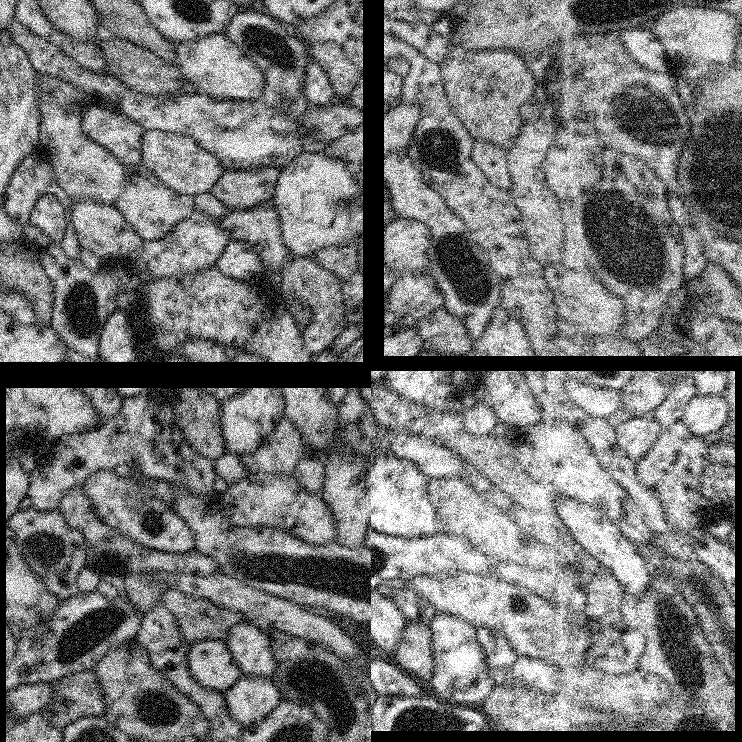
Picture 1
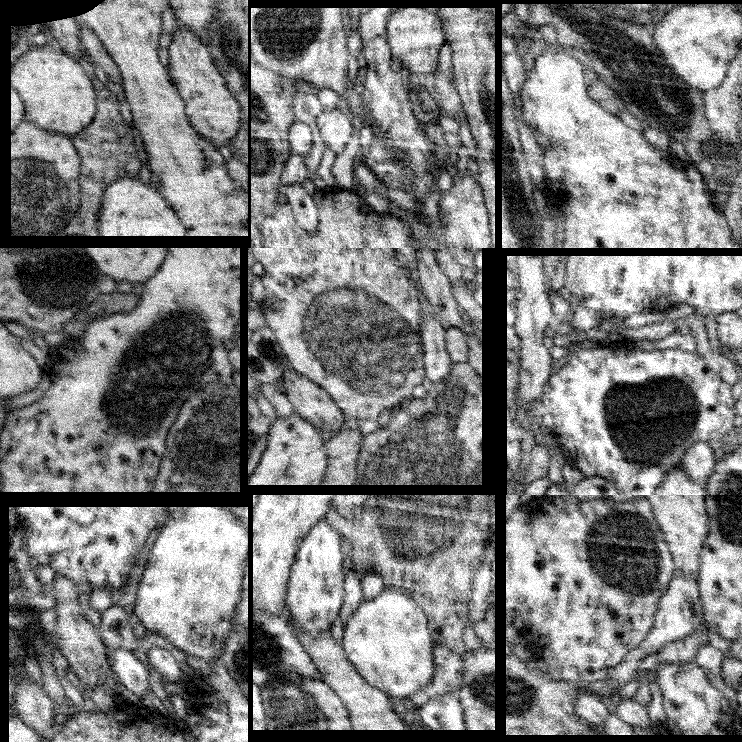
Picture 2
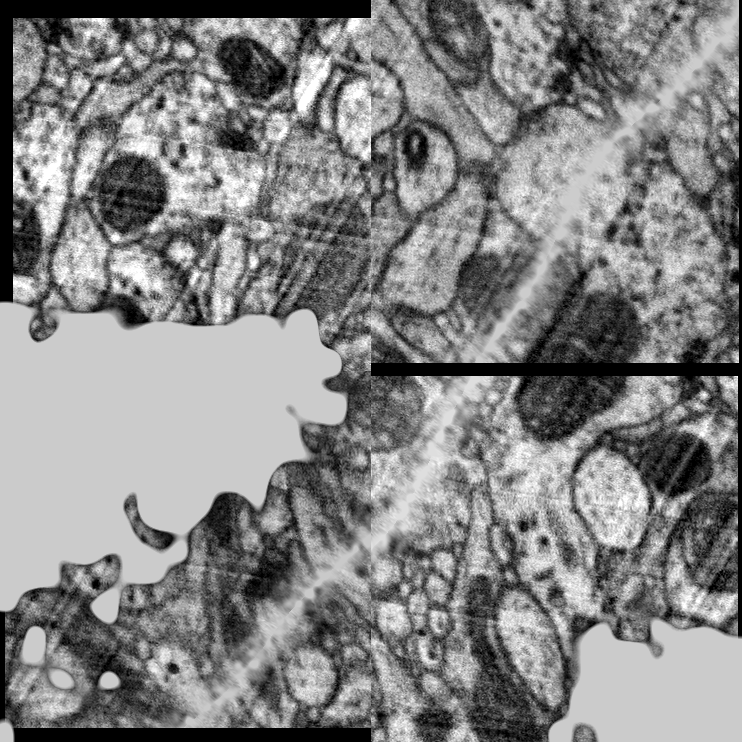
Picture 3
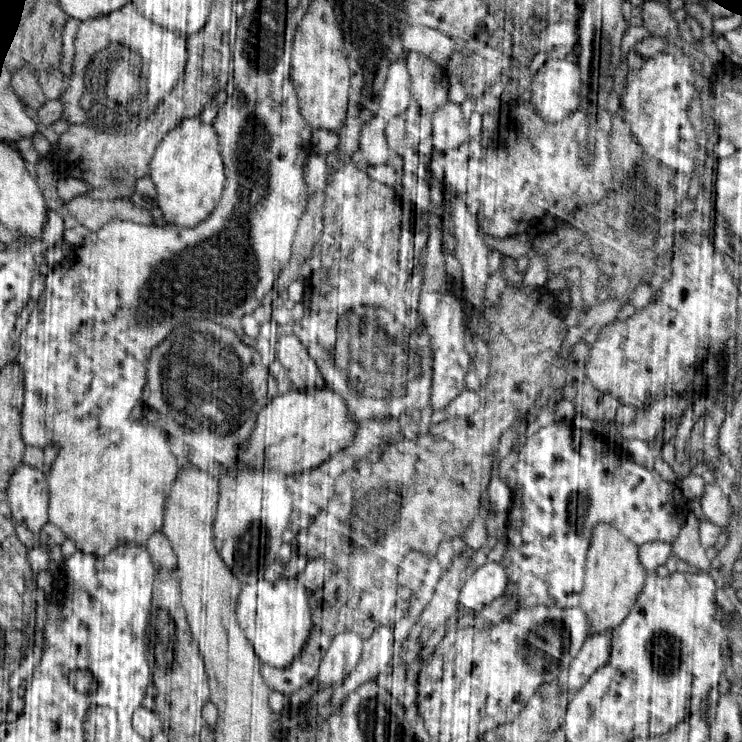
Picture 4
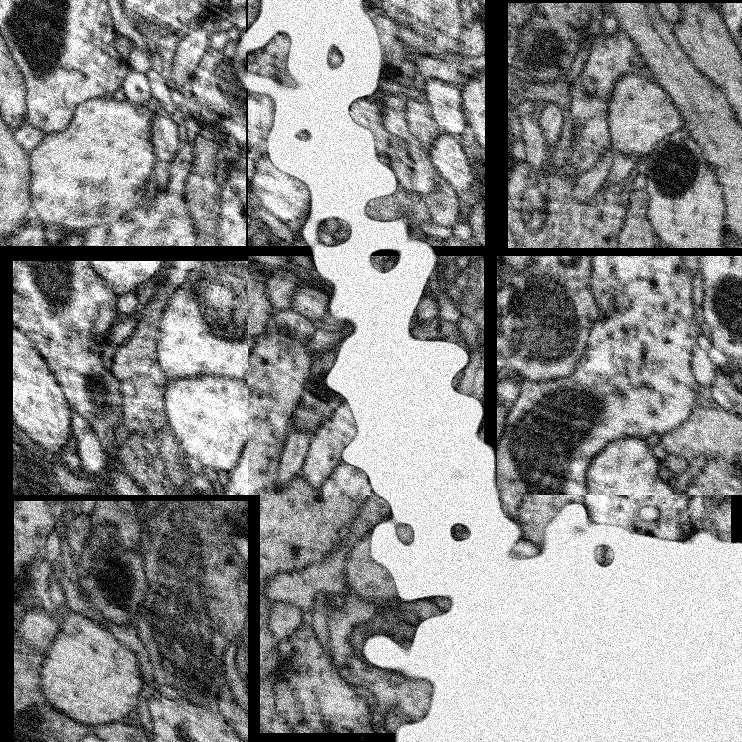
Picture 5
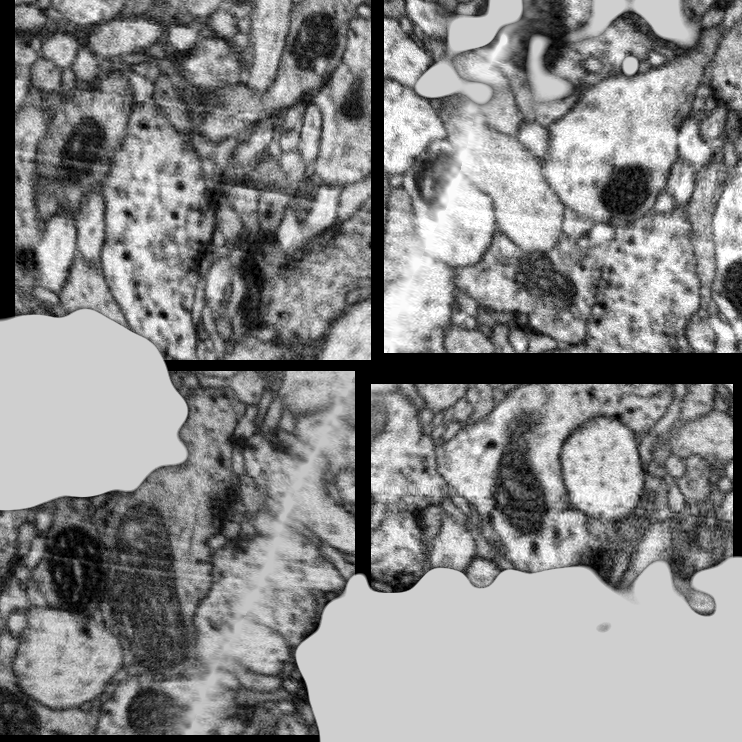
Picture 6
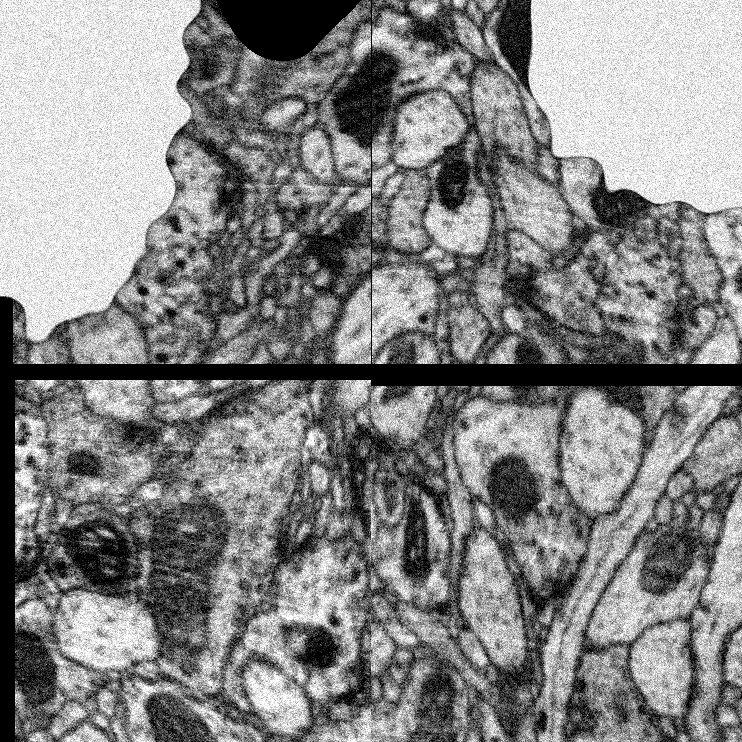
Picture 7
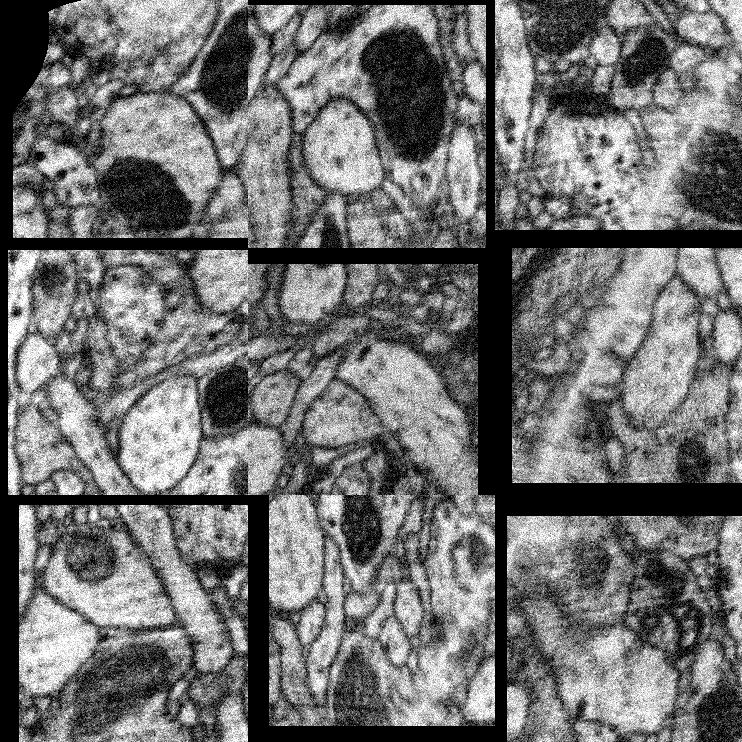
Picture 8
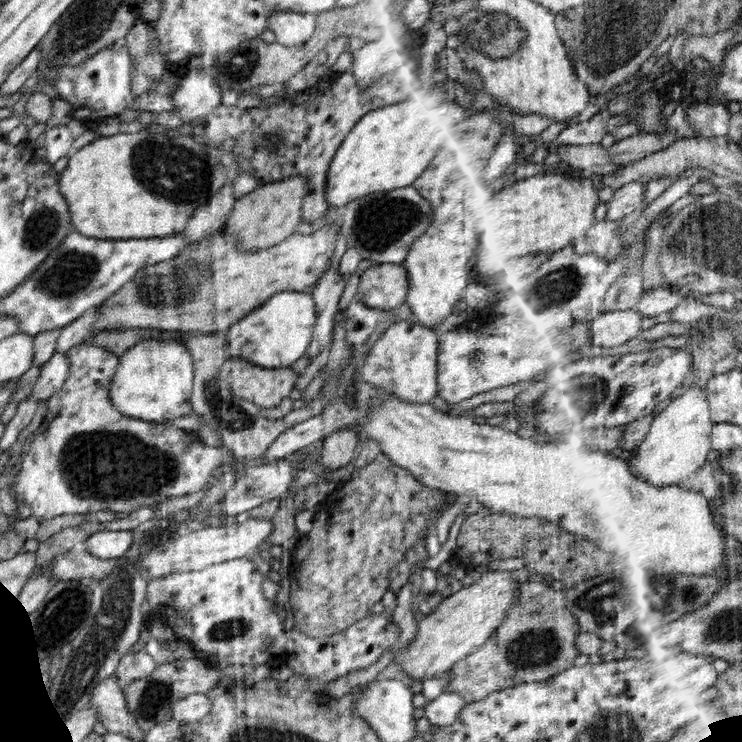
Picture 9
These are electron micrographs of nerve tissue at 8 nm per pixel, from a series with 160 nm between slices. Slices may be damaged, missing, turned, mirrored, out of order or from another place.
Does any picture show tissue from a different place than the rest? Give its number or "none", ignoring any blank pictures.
1

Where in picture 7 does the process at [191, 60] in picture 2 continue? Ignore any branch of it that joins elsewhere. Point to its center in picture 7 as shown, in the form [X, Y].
[488, 600]

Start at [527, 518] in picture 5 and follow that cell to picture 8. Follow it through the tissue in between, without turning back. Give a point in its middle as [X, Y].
[658, 377]

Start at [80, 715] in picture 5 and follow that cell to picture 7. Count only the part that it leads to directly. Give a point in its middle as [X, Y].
[101, 630]

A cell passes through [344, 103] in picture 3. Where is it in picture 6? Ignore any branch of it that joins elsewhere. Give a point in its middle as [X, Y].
[402, 121]

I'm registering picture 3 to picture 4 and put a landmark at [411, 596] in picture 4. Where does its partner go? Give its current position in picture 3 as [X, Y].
[263, 199]

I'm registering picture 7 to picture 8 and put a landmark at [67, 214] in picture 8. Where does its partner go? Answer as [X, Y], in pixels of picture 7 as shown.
[691, 216]

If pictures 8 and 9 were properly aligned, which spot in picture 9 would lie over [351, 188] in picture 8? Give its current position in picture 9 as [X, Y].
[190, 389]

